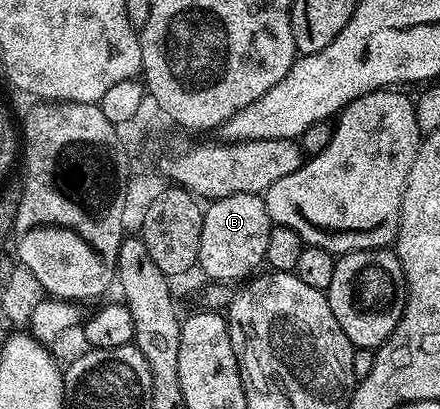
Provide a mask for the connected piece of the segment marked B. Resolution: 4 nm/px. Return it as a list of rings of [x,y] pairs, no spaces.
[[[236,194],[214,198],[204,207],[204,212],[197,265],[206,279],[217,284],[234,284],[240,278],[256,275],[265,262],[267,240],[274,228],[267,216],[264,197],[260,194]]]

